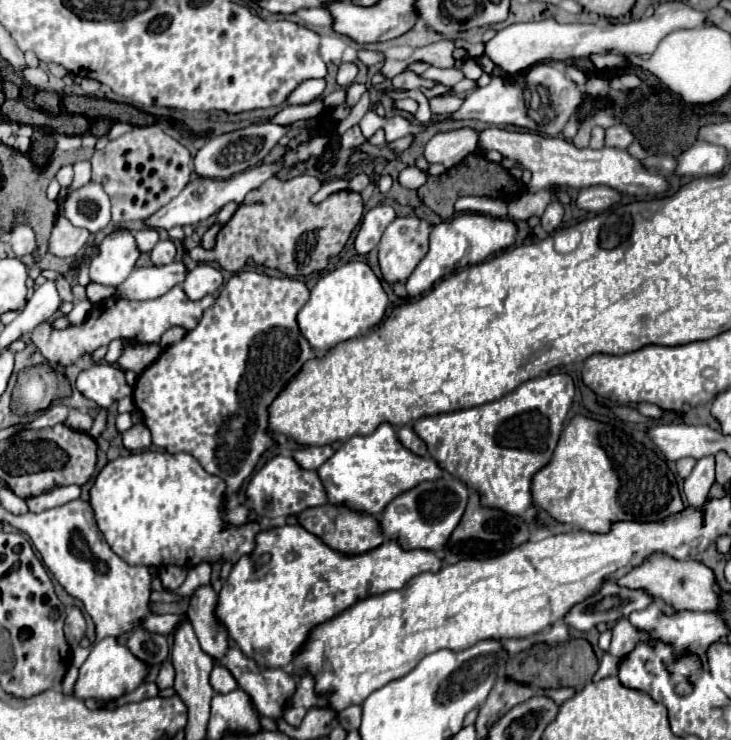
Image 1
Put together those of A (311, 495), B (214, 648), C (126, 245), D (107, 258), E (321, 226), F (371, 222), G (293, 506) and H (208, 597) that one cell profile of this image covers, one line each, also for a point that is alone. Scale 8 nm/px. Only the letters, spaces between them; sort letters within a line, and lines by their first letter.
A G
B H
C D
E
F

